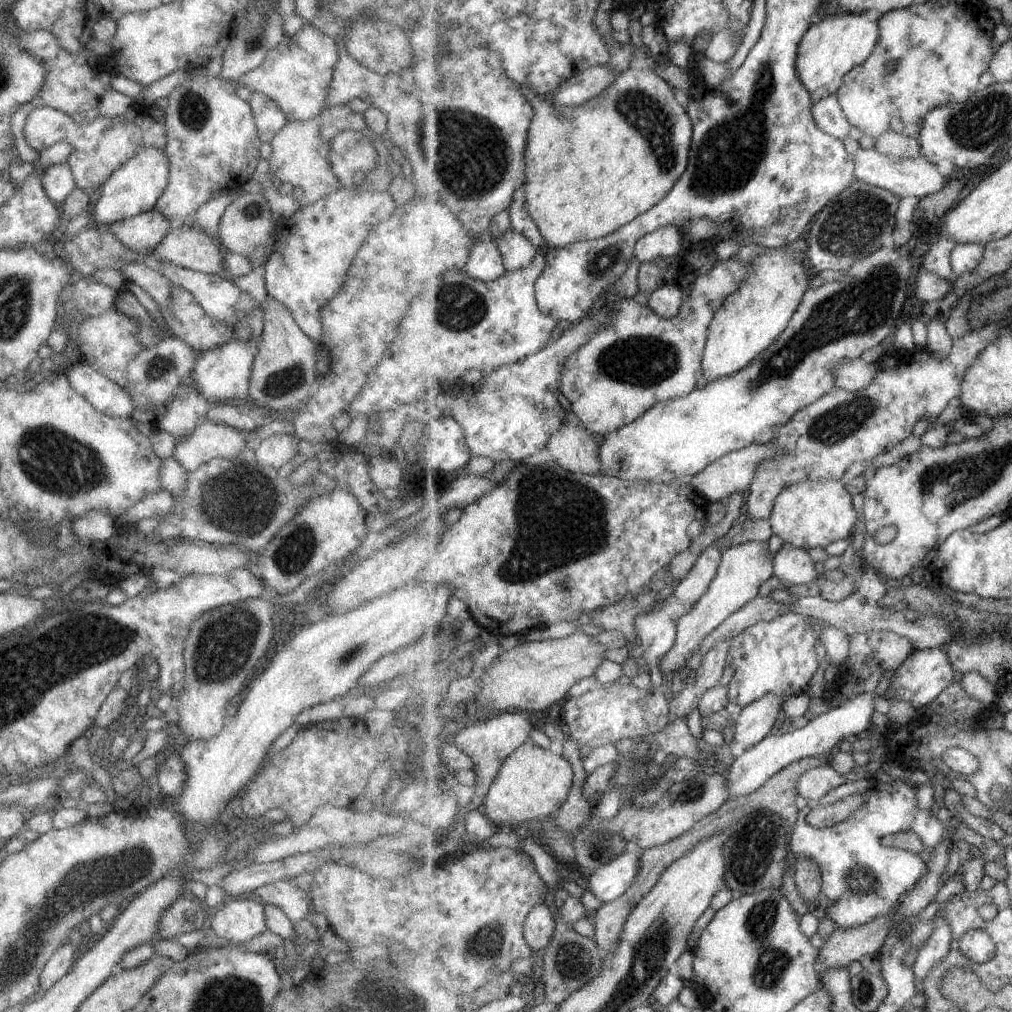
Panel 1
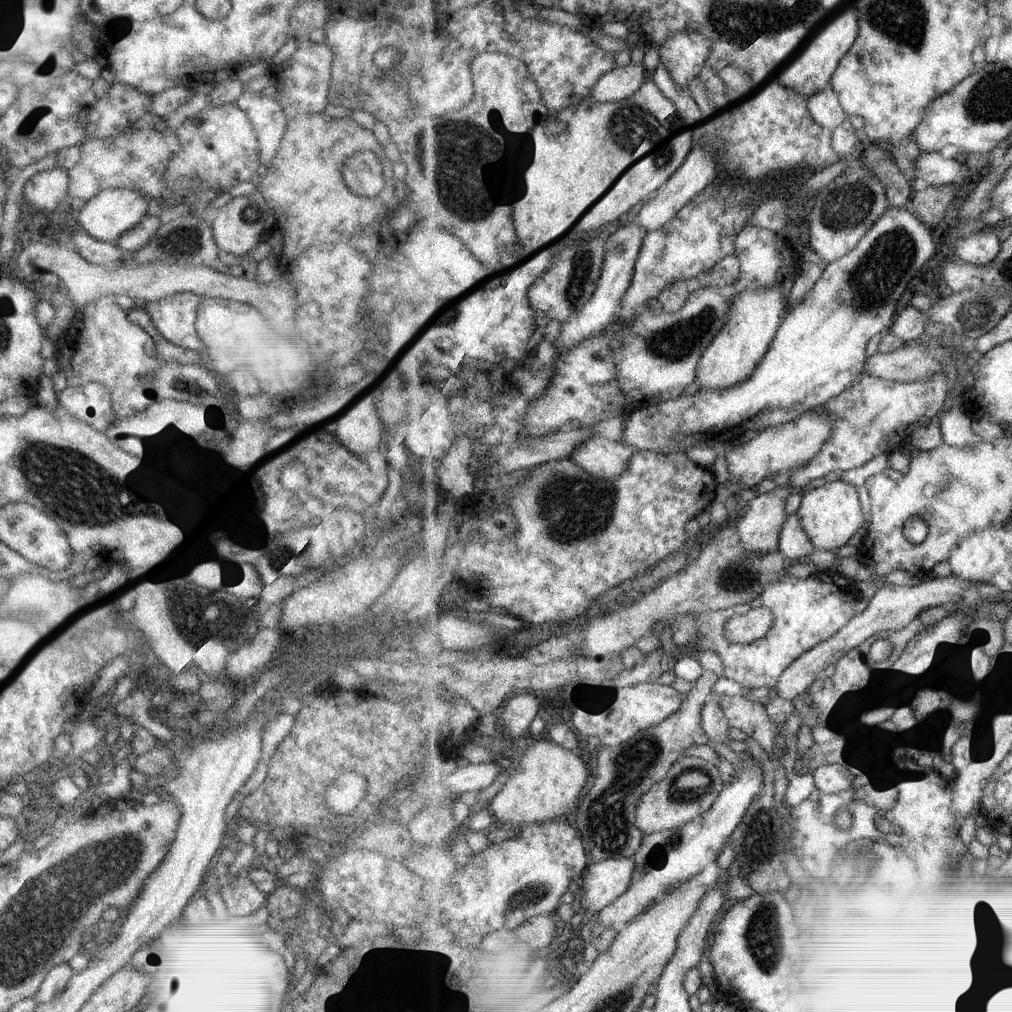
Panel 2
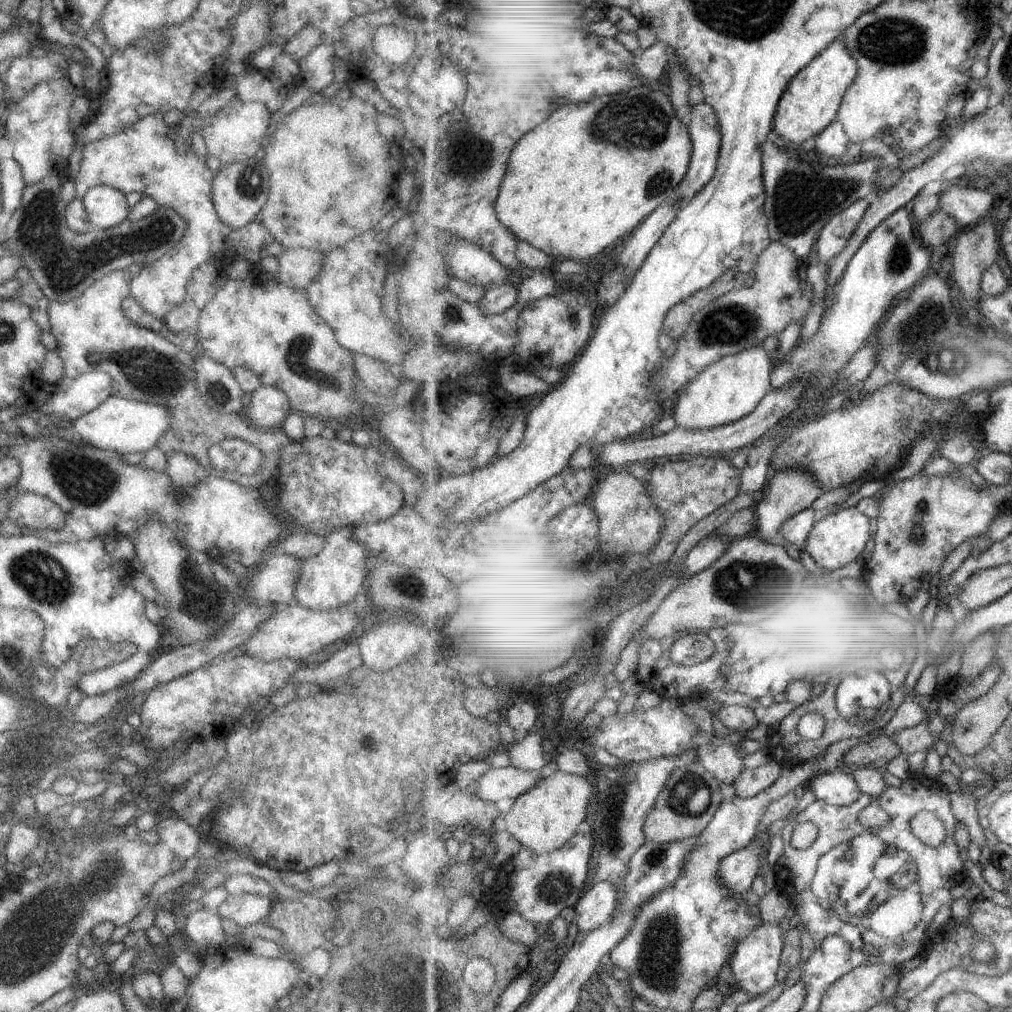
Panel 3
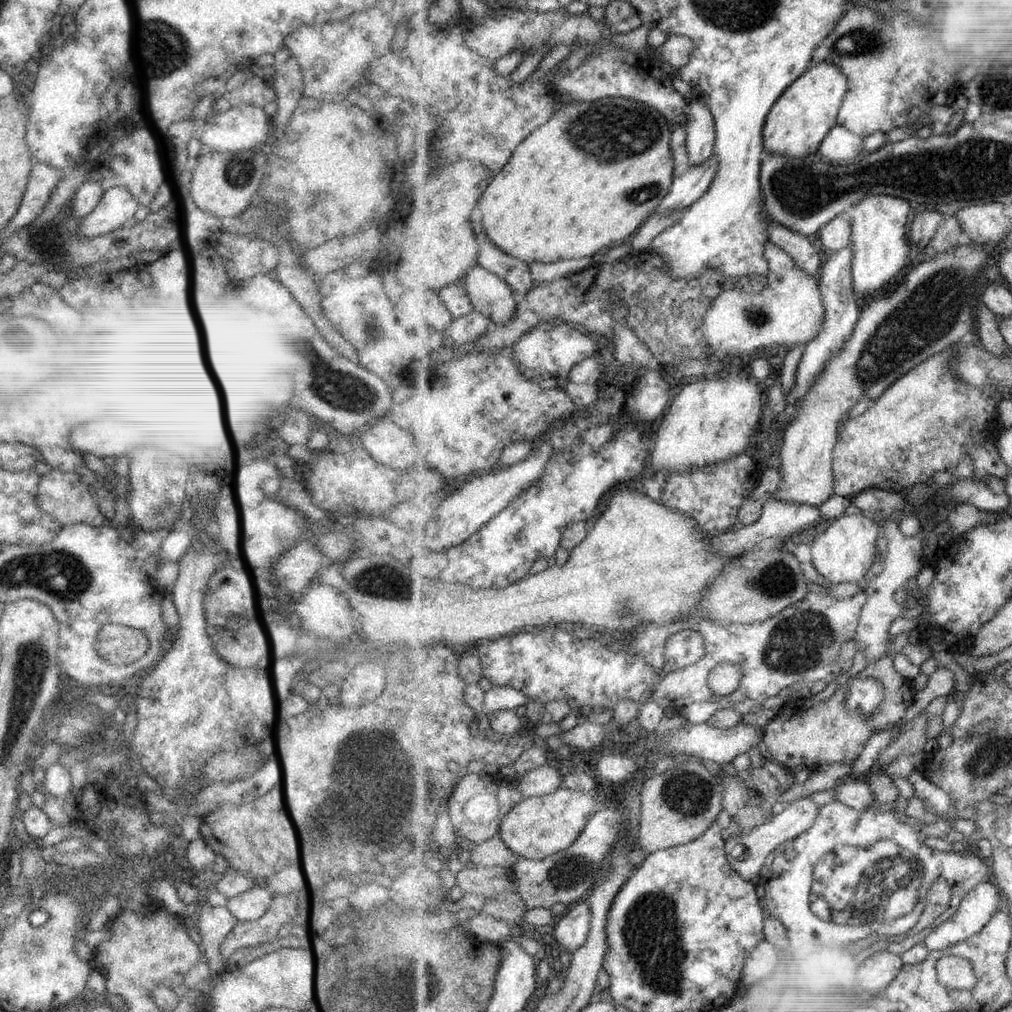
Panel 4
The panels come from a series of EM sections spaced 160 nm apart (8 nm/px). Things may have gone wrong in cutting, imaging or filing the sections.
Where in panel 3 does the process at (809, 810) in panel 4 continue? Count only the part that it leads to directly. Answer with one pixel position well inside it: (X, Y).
(738, 871)

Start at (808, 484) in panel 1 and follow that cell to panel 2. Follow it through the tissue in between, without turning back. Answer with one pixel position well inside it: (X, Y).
(831, 514)

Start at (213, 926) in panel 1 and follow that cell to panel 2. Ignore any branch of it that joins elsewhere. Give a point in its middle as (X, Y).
(241, 897)

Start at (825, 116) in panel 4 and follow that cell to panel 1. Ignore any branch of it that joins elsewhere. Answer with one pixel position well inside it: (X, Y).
(836, 45)

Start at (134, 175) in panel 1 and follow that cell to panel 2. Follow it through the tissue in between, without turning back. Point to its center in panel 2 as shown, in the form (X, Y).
(106, 217)

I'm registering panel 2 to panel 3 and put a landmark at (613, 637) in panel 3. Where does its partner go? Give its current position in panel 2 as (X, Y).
(616, 624)

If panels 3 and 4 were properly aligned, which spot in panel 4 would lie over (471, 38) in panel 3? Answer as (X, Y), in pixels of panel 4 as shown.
(464, 39)

